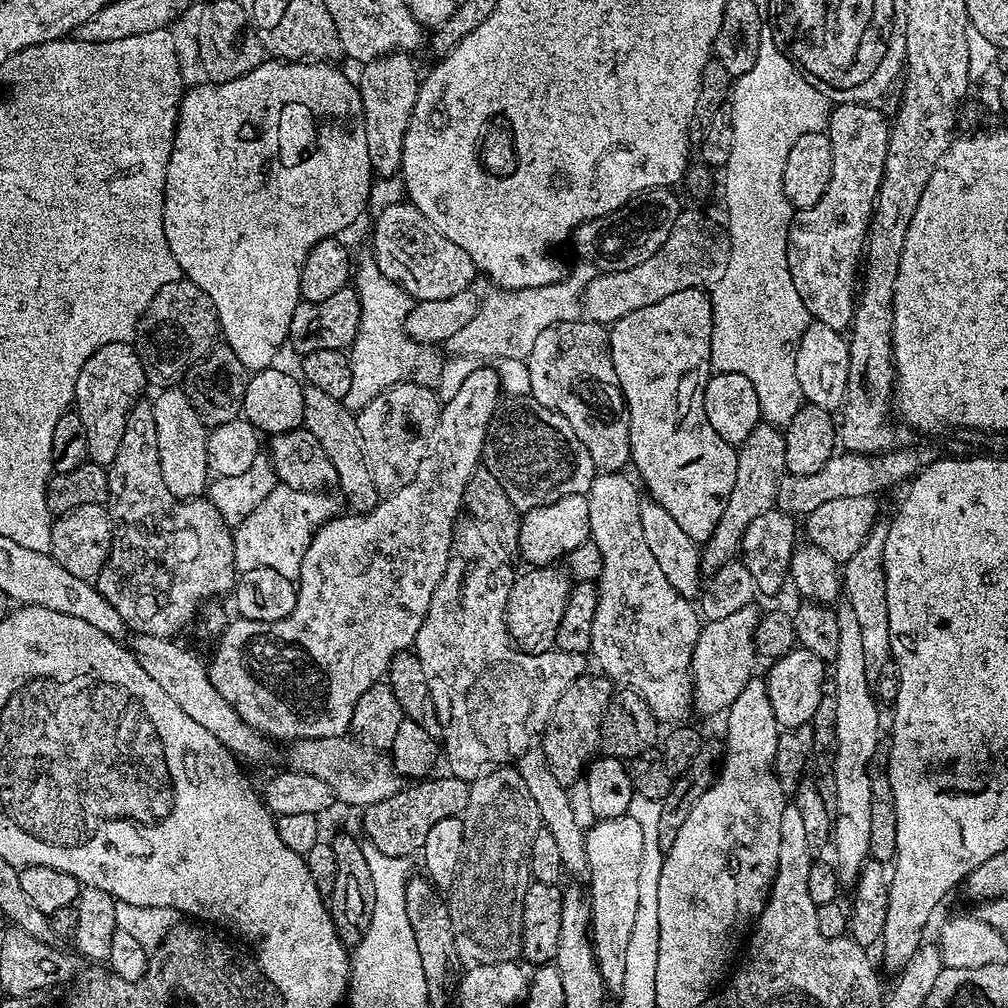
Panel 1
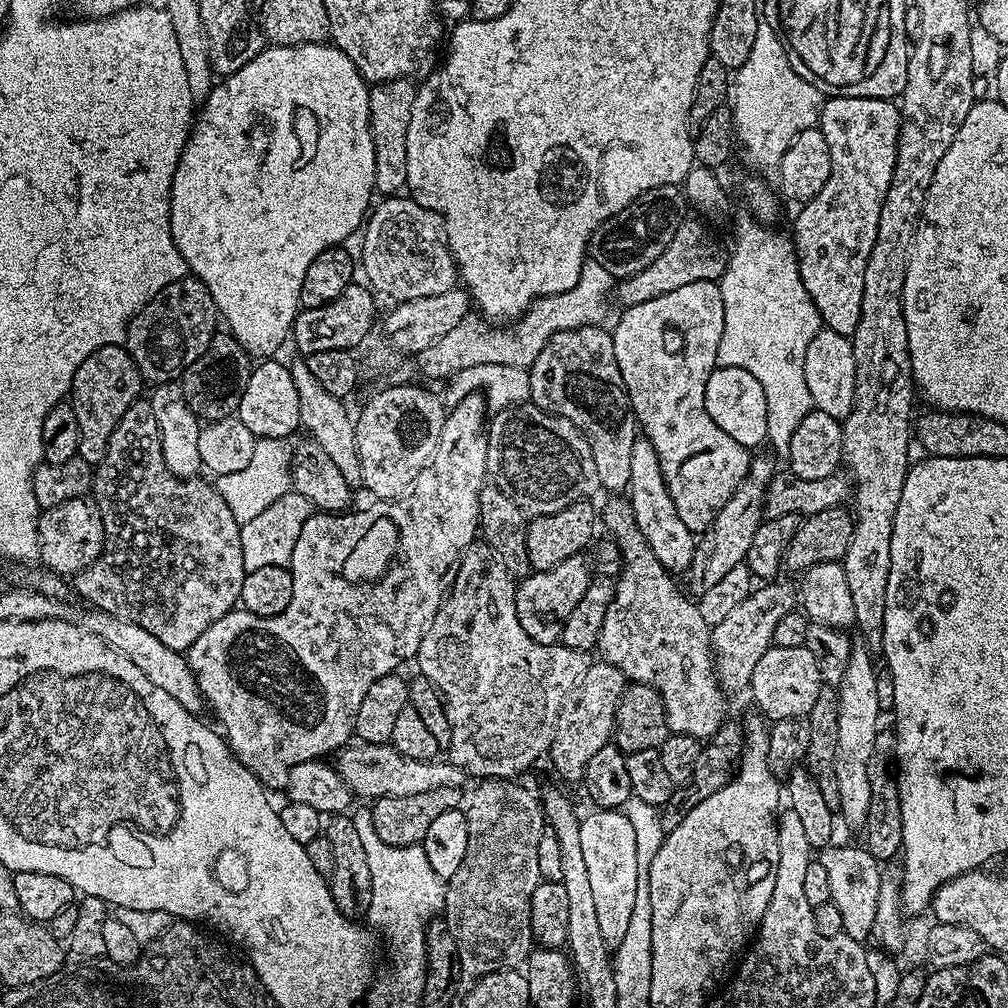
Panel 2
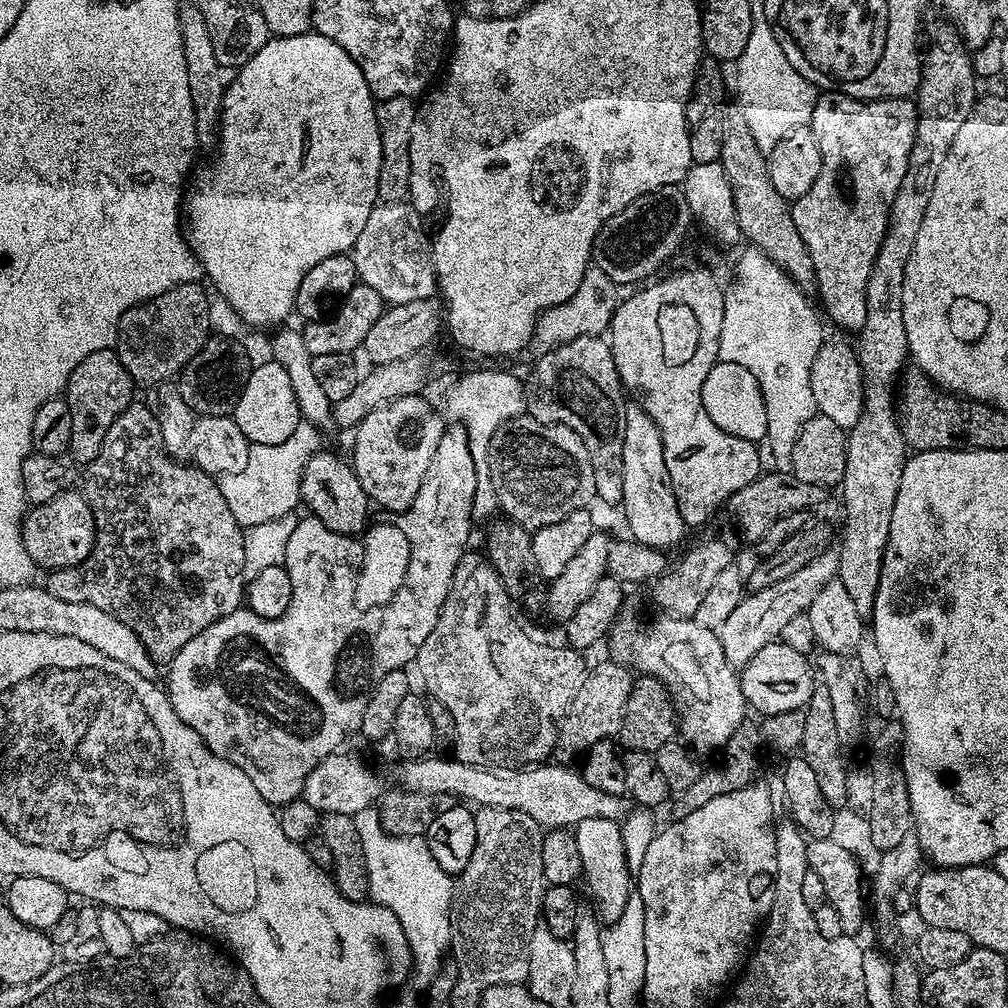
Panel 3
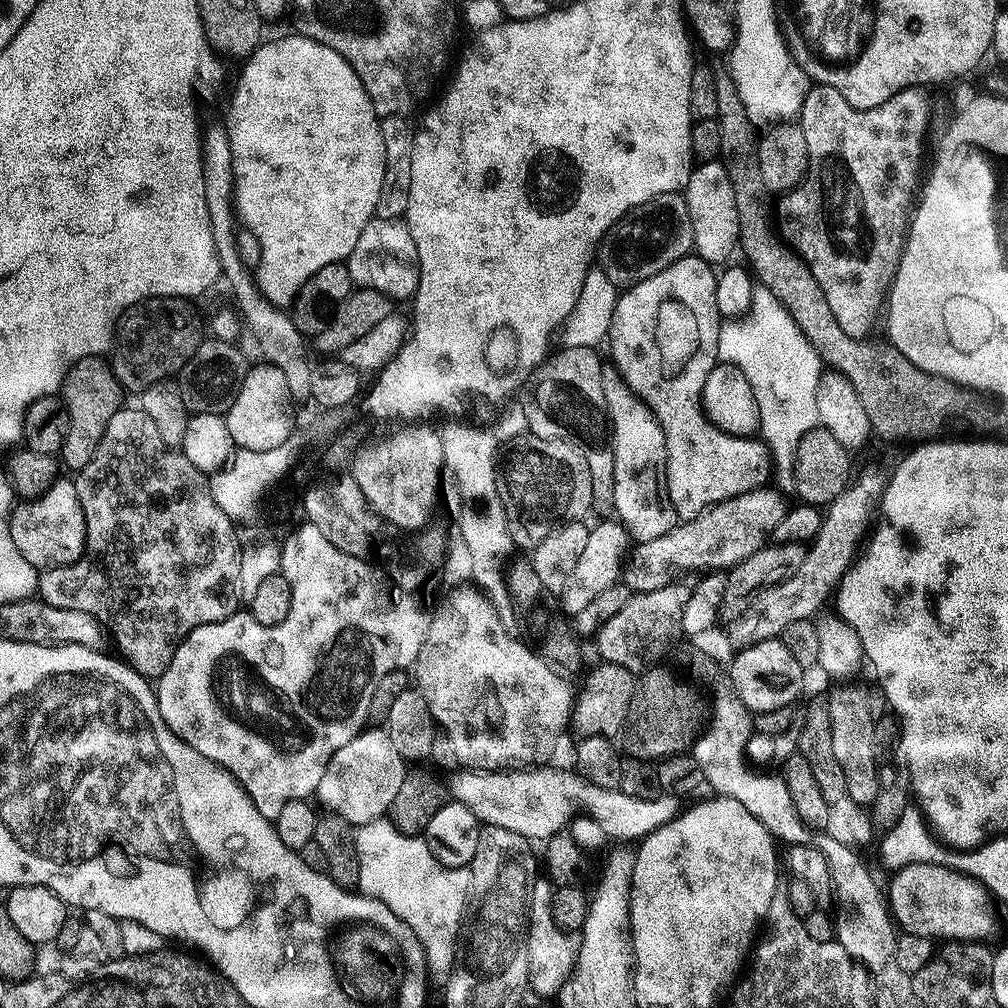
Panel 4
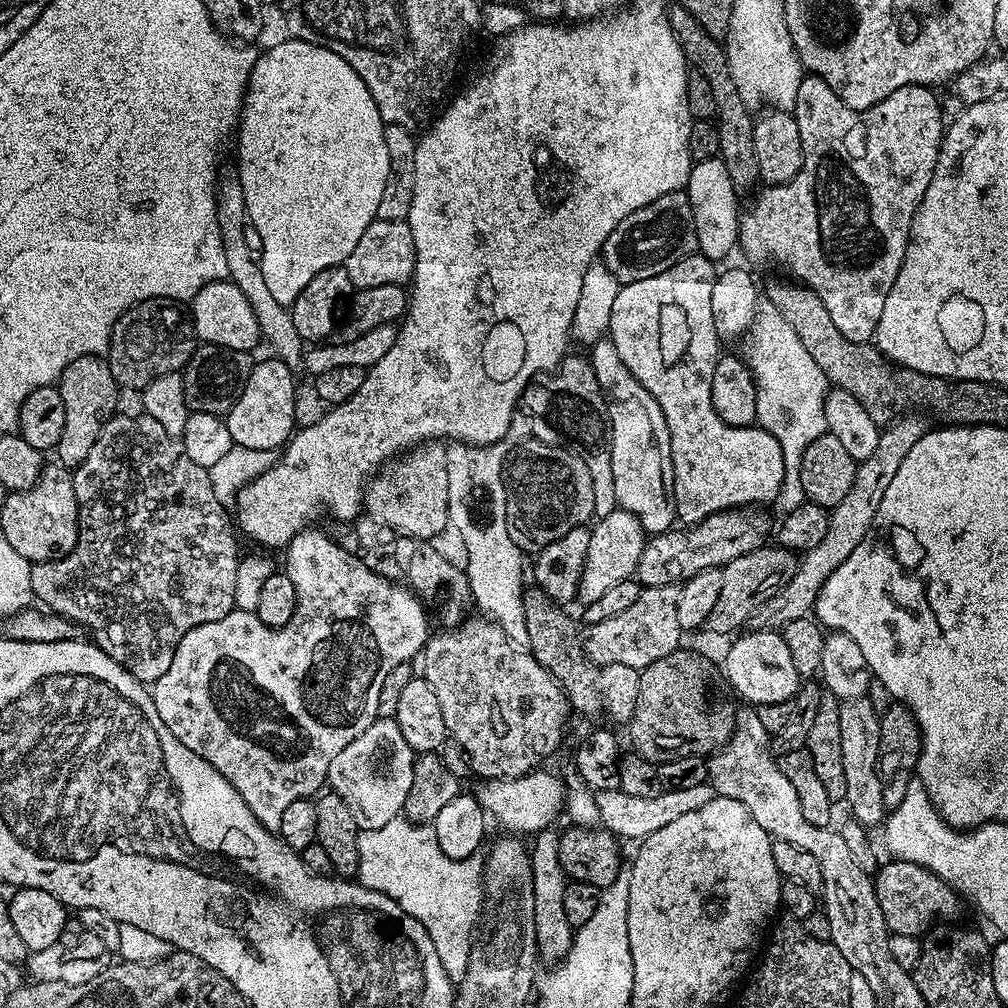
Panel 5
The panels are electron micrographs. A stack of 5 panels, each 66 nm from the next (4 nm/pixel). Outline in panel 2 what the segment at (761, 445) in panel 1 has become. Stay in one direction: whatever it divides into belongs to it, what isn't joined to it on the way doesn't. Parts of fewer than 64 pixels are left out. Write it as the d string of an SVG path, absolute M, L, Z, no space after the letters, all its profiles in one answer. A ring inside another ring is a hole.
M753 455L746 470L746 478L742 478L742 482L734 490L730 502L726 502L726 506L718 510L712 525L699 533L694 558L686 573L689 588L687 591L693 597L704 596L706 590L711 590L729 570L734 570L734 566L747 561L750 542L754 542L754 534L766 516L764 499L768 493L768 483L777 471L777 465L772 465L770 457Z

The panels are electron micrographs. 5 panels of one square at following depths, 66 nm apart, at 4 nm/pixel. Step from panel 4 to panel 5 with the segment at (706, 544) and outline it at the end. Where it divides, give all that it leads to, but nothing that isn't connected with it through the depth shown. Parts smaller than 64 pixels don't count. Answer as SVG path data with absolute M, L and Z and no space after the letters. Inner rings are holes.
M756 506L727 508L724 512L710 514L687 530L680 530L684 532L669 530L653 535L644 545L642 558L638 558L635 579L645 588L653 588L679 585L707 568L723 569L725 564L734 562L734 558L742 558L742 554L750 554L765 543L764 527L768 516L760 510Z

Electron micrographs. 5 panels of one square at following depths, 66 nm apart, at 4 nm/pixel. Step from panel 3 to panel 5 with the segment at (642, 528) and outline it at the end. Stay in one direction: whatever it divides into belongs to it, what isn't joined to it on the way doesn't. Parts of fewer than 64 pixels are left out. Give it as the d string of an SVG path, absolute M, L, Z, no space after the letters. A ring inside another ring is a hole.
M612 339L598 340L591 345L590 359L608 407L608 427L612 434L610 466L614 470L616 503L638 518L645 533L667 532L677 523L677 518L669 480L672 474L670 430L662 408L650 390L626 370L626 362L622 362L618 346L614 346Z

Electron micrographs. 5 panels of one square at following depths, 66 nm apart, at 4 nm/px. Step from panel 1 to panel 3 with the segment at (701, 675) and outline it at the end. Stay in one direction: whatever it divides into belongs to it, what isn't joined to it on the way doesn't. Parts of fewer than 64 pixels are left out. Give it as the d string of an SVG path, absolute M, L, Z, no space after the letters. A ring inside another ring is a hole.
M835 547L824 549L818 558L814 558L802 570L798 570L790 578L782 578L782 582L774 582L757 592L748 592L738 606L722 622L718 635L722 642L722 654L726 654L726 662L737 670L744 668L762 646L780 640L780 631L790 618L807 613L810 602L814 602L814 594L822 590L831 580L837 577L840 570L840 554Z

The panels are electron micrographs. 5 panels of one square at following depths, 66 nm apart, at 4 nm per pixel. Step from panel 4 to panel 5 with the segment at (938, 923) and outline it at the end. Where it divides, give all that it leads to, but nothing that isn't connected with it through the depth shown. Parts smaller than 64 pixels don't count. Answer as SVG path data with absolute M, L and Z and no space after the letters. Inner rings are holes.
M892 860L887 863L879 865L874 883L882 918L892 936L919 937L935 920L944 920L959 910L961 897L949 881L914 862Z

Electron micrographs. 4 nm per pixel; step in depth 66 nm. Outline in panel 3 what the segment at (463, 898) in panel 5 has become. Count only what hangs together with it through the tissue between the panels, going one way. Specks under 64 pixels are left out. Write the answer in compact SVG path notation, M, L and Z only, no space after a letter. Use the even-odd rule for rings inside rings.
M375 807L357 812L352 817L358 830L358 838L362 838L362 854L366 858L366 874L368 875L368 894L375 903L388 908L398 918L402 930L406 934L406 942L412 951L412 963L415 975L420 975L427 982L441 971L440 944L447 945L452 938L453 909L450 907L450 896L444 893L444 887L450 880L449 873L444 872L434 862L434 854L430 854L428 841L424 836L390 836L380 825L380 814Z

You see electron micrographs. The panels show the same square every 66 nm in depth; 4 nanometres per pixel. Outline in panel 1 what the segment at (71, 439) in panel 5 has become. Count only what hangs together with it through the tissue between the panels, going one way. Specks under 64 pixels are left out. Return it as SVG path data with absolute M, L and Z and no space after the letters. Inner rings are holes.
M110 342L86 358L82 370L78 370L74 411L86 429L86 450L91 463L107 466L114 462L122 430L126 430L126 418L136 401L145 395L144 388L143 364L131 343Z

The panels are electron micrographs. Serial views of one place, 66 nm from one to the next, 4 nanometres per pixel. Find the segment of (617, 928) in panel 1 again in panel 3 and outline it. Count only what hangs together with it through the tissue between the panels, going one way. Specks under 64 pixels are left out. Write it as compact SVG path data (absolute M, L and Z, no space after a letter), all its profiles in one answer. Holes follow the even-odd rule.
M588 818L574 825L574 835L583 883L588 883L596 899L594 911L605 925L610 925L622 916L626 902L634 896L634 876L631 871L628 873L630 861L622 842L620 824L610 818Z

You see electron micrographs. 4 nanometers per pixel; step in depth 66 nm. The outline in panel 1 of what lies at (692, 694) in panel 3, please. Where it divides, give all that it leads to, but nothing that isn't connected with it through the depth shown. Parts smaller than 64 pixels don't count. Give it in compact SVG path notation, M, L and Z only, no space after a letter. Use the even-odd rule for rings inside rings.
M623 471L600 472L594 478L590 490L586 493L588 505L590 506L590 540L597 544L602 556L602 570L598 579L598 610L594 610L594 630L592 631L590 656L591 659L593 656L600 663L599 671L607 676L613 685L629 688L637 692L646 702L646 706L650 706L650 710L656 715L657 721L664 723L665 720L668 726L672 726L677 722L684 722L689 719L687 716L688 712L690 713L690 697L692 694L692 655L694 654L694 646L700 637L702 617L697 605L689 597L678 594L678 590L674 590L674 586L670 586L670 581L666 579L666 574L662 574L662 566L658 566L658 561L655 560L654 553L650 550L650 545L646 543L646 534L642 534L641 489L631 475L629 475L630 477L624 475L628 474L625 474Z

